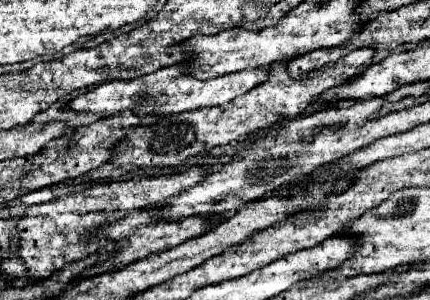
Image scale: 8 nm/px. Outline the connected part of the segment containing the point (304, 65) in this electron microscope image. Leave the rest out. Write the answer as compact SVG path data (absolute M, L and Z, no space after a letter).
M292 60L288 64L288 70L292 76L298 76L298 74L306 74L310 70L316 70L316 60Z

